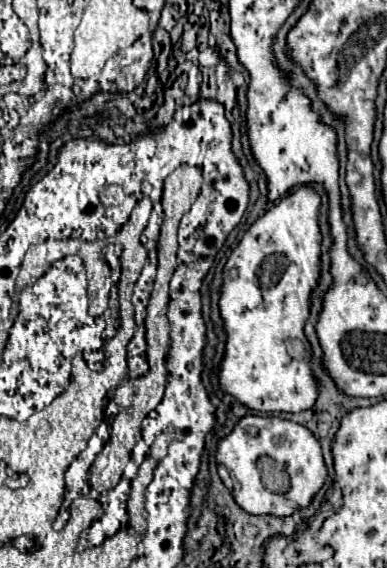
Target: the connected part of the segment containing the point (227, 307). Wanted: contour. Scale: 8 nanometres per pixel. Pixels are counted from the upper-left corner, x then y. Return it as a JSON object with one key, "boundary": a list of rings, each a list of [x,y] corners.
{"boundary":[[[299,187],[291,195],[283,197],[279,205],[271,207],[245,231],[237,249],[233,249],[223,267],[219,311],[227,343],[225,357],[219,365],[219,387],[259,413],[297,413],[311,409],[317,399],[317,383],[307,363],[309,343],[303,333],[303,325],[309,315],[309,293],[319,281],[319,205],[321,199],[311,187]]]}

